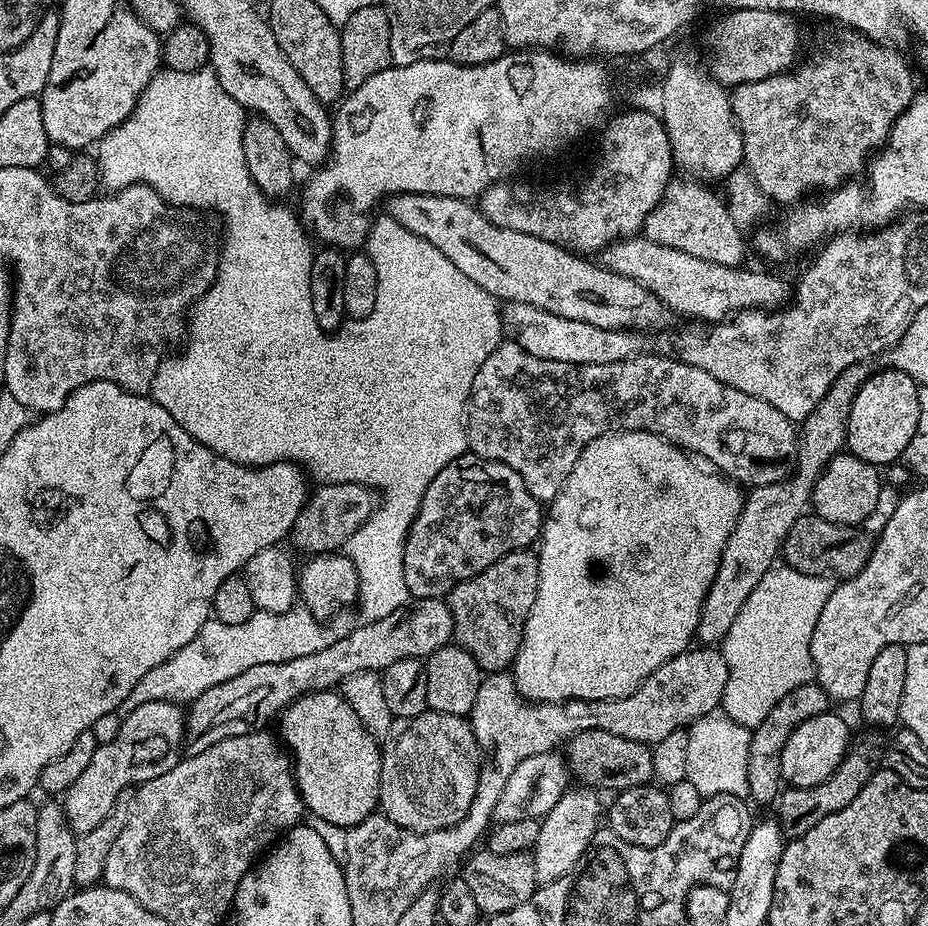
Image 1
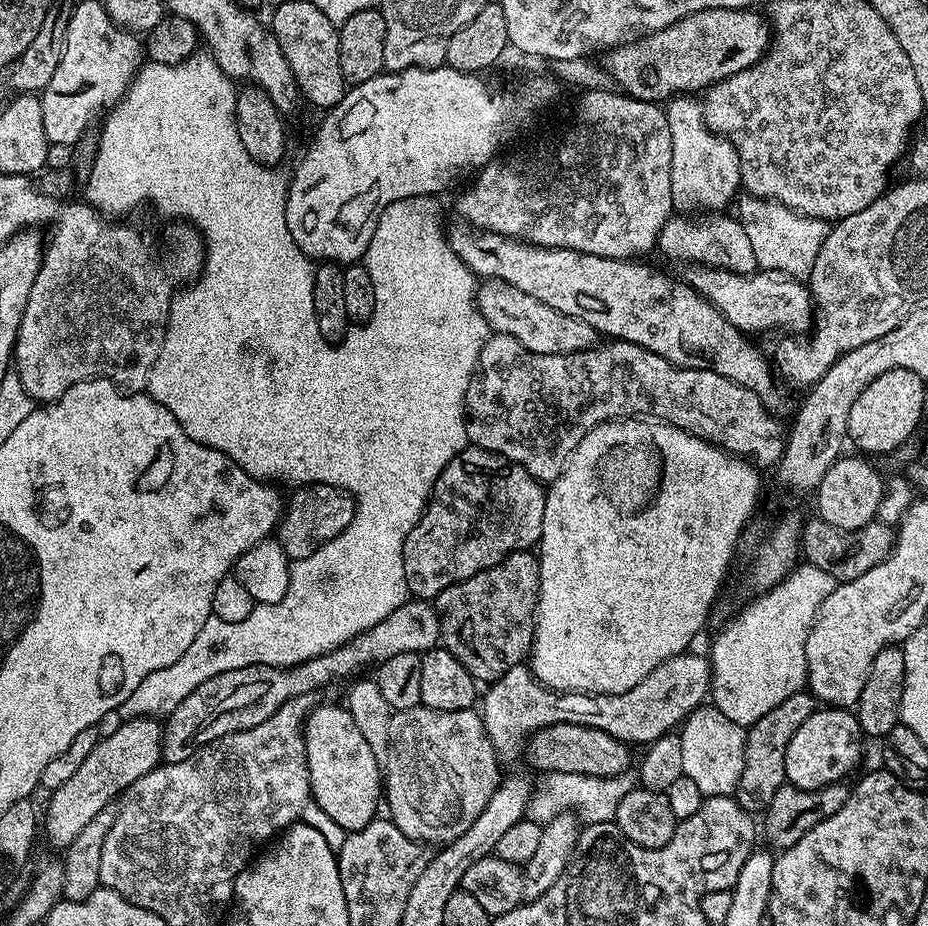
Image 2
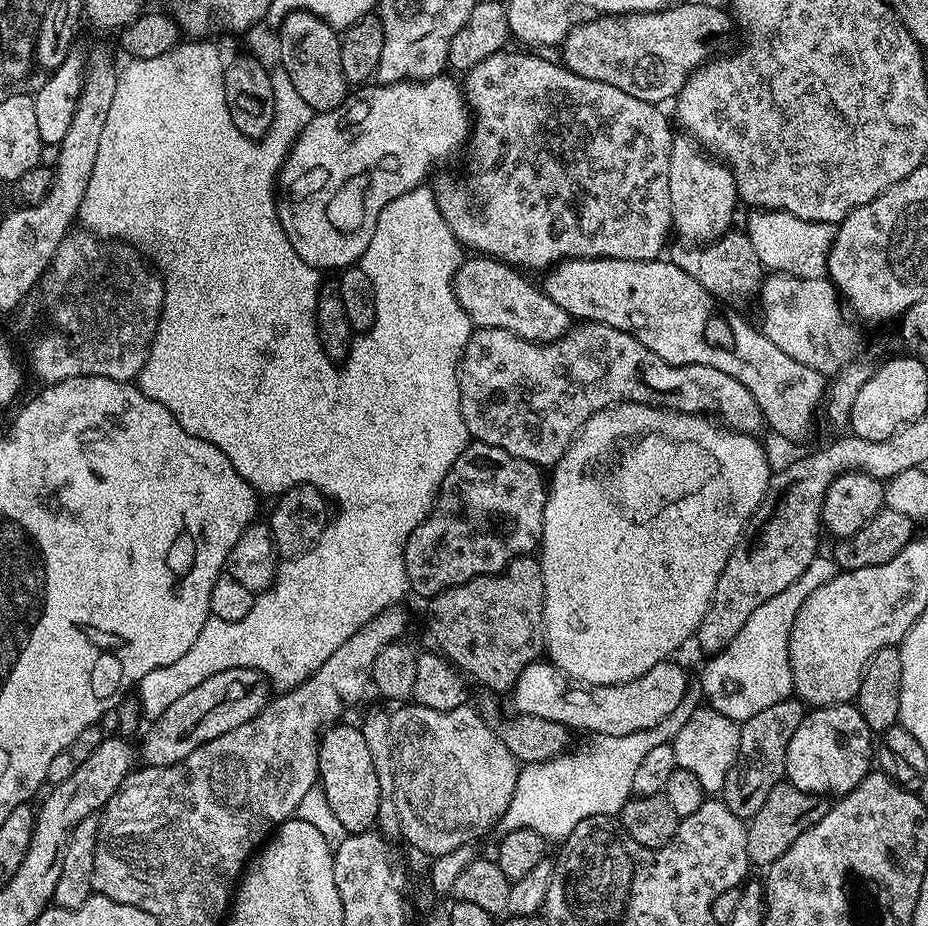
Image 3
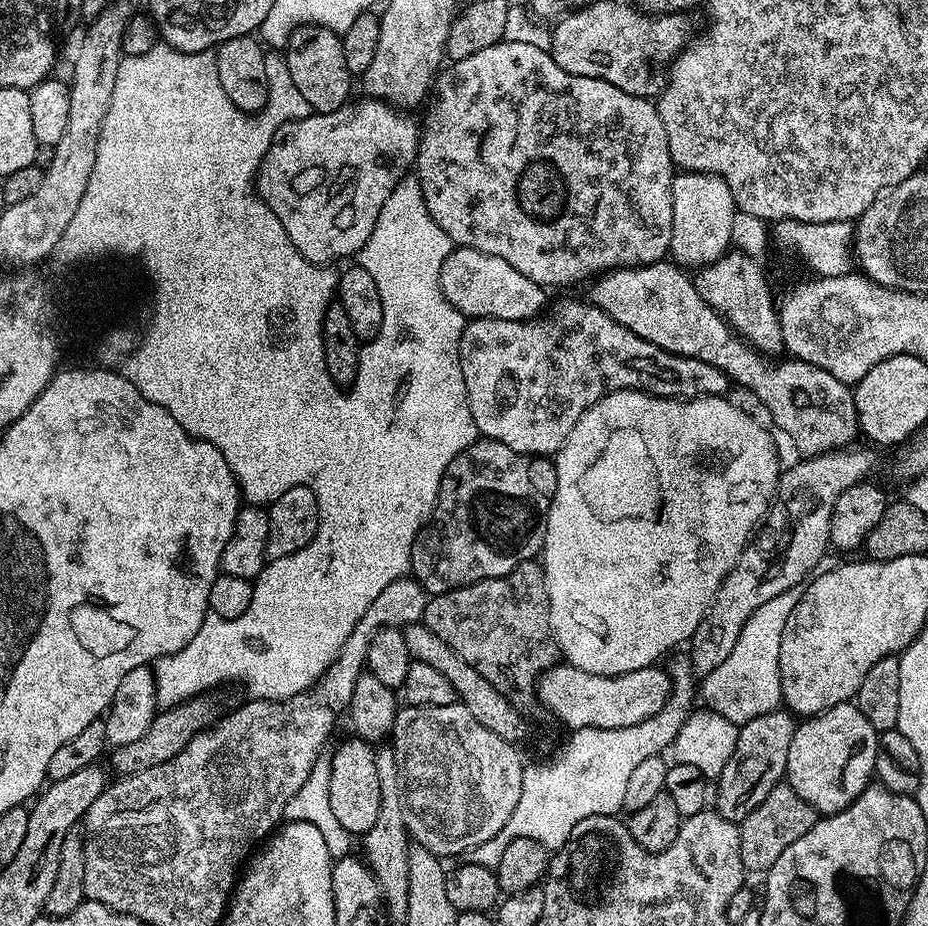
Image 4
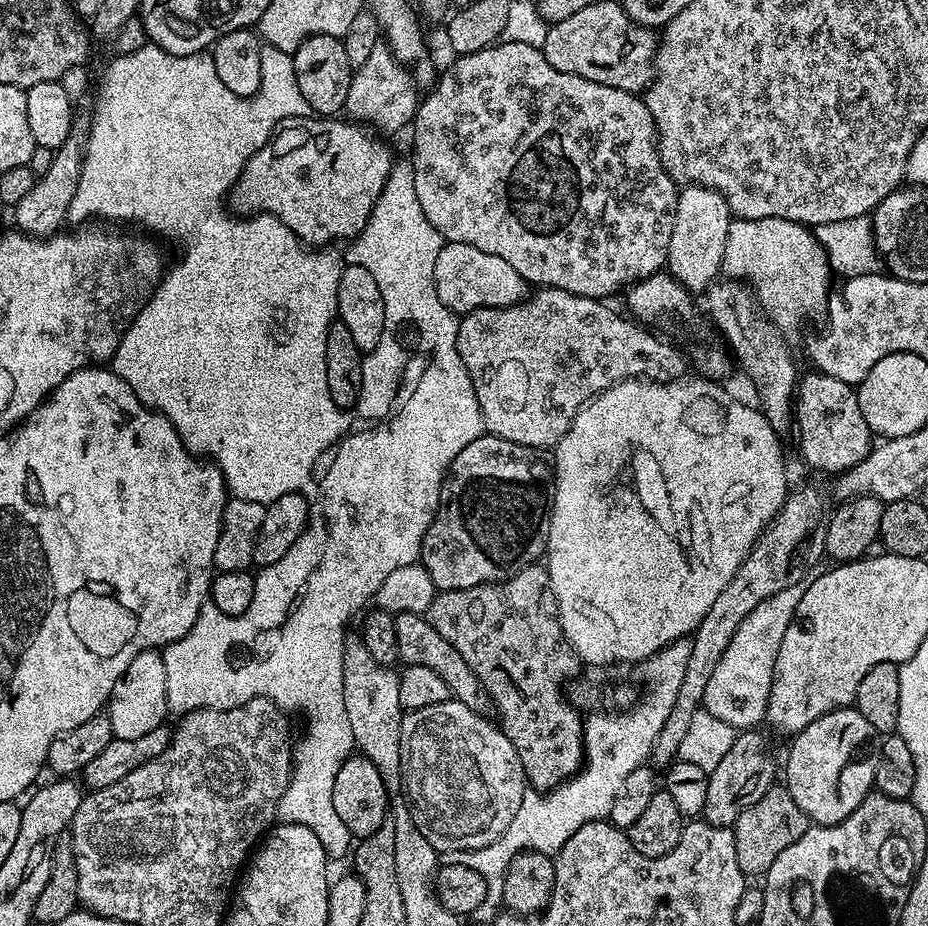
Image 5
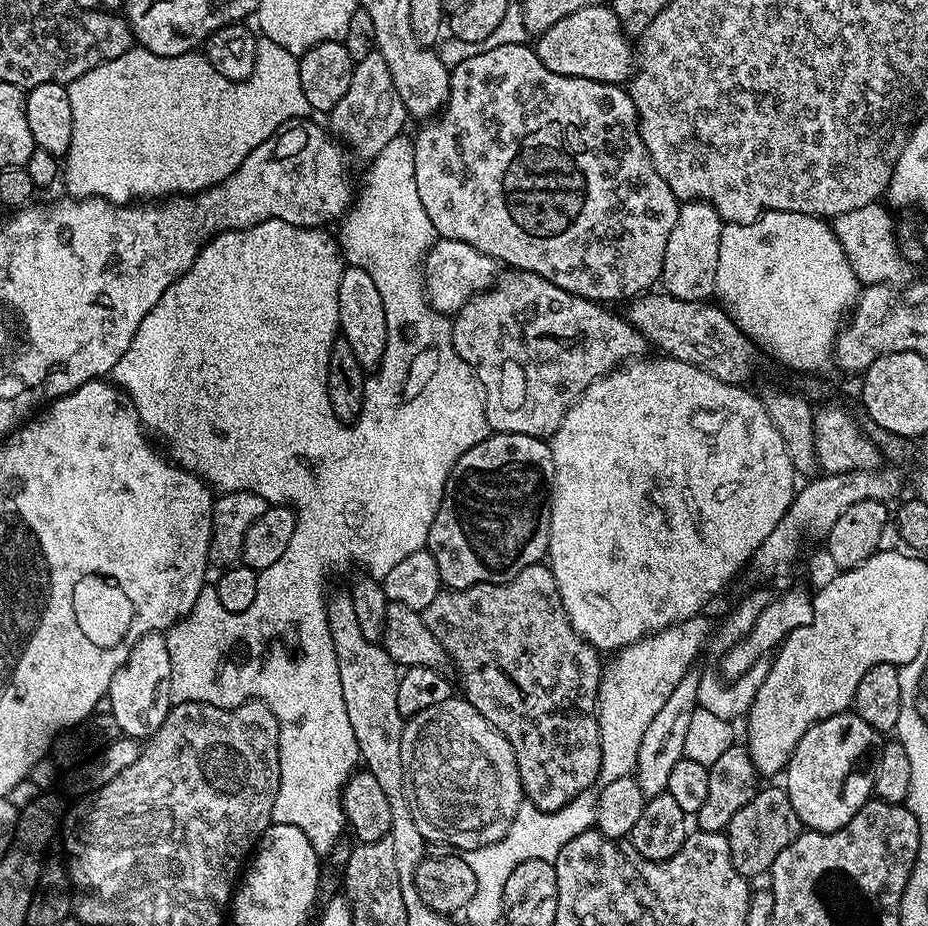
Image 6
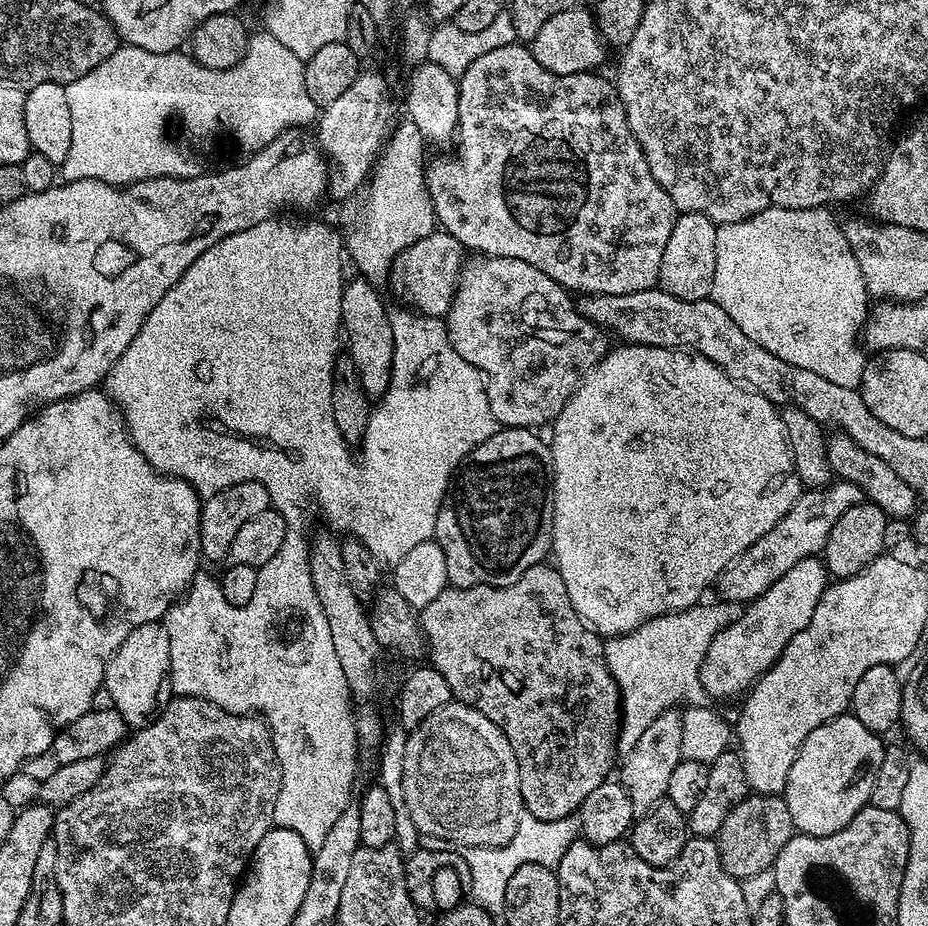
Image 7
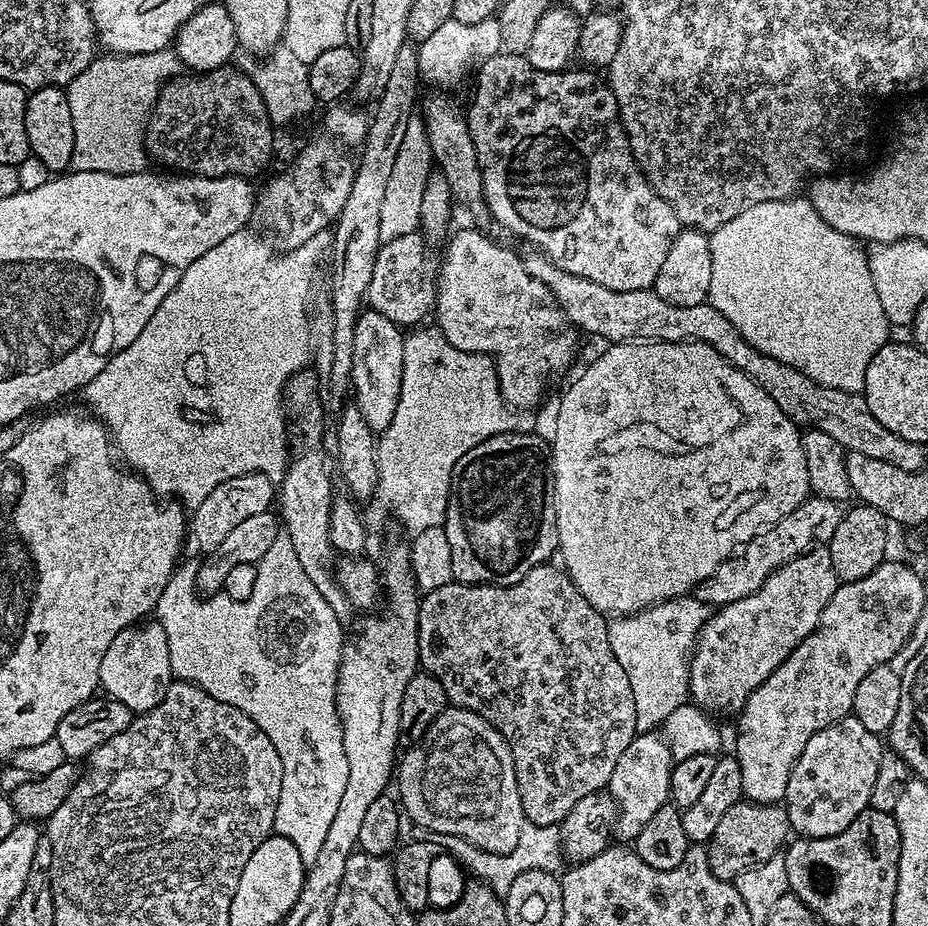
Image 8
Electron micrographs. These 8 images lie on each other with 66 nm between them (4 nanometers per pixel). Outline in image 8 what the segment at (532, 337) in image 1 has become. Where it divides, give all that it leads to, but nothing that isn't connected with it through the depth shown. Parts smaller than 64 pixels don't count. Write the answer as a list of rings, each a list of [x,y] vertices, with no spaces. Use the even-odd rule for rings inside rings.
[[[410,230],[393,240],[385,240],[376,251],[374,274],[366,297],[369,309],[390,318],[401,326],[416,326],[429,319],[436,307],[436,281],[434,268],[428,265],[430,244],[419,231]]]

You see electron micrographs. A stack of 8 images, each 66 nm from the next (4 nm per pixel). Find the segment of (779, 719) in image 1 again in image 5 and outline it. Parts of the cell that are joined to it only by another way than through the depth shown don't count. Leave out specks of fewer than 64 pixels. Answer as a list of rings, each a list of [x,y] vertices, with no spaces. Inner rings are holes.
[[[760,730],[741,731],[722,762],[718,762],[718,766],[714,766],[714,770],[708,774],[706,806],[702,819],[719,828],[731,828],[742,810],[754,806],[754,802],[758,802],[766,790],[774,787],[777,783],[776,776],[778,780],[778,764],[776,768],[776,760],[772,757],[772,748],[768,745],[767,738]]]

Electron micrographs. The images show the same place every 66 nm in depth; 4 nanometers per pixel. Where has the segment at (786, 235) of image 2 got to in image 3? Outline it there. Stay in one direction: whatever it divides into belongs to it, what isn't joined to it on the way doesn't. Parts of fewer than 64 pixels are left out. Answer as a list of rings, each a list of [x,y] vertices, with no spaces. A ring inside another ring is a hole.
[[[752,210],[747,213],[746,231],[758,262],[769,273],[785,272],[798,278],[819,280],[828,271],[828,255],[836,237],[837,225],[823,224],[813,220],[803,220],[789,212]]]

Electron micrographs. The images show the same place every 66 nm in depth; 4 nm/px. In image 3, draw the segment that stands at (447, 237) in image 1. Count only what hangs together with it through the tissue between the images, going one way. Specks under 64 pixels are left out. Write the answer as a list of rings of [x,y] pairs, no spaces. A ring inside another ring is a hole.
[[[622,258],[562,260],[559,264],[547,269],[545,276],[548,277],[545,278],[544,284],[542,283],[542,291],[556,302],[558,306],[562,306],[562,310],[566,310],[569,317],[575,318],[580,322],[605,324],[606,326],[612,326],[614,330],[622,330],[626,334],[630,334],[638,342],[642,342],[642,346],[646,346],[646,350],[658,354],[658,358],[662,358],[662,362],[667,364],[673,364],[674,366],[690,366],[691,364],[714,366],[714,370],[722,370],[722,374],[730,374],[730,378],[734,378],[734,382],[742,382],[742,386],[746,386],[746,390],[750,390],[750,398],[754,398],[754,402],[758,402],[758,410],[764,416],[765,425],[769,429],[772,427],[778,435],[785,436],[788,440],[802,439],[811,430],[812,419],[815,418],[816,411],[819,408],[821,411],[822,405],[825,403],[826,377],[822,373],[810,366],[806,366],[802,362],[794,362],[794,358],[790,358],[790,354],[782,354],[782,350],[778,350],[778,346],[774,346],[774,342],[770,342],[767,336],[760,331],[759,327],[752,325],[751,328],[738,313],[732,312],[729,316],[723,316],[720,313],[721,305],[716,297],[710,295],[702,286],[698,286],[698,282],[694,282],[694,278],[690,278],[690,274],[686,274],[686,270],[674,266],[672,261],[667,258],[657,258],[654,260],[623,260]]]

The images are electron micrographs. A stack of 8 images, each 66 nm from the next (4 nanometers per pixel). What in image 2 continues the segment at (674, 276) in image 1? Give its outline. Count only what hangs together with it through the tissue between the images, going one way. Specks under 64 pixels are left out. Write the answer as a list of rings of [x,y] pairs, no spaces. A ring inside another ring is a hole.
[[[692,266],[687,271],[682,276],[683,283],[709,300],[734,327],[745,334],[772,332],[775,328],[780,334],[804,334],[814,323],[812,294],[795,276],[787,276],[769,268],[746,276],[703,266]]]

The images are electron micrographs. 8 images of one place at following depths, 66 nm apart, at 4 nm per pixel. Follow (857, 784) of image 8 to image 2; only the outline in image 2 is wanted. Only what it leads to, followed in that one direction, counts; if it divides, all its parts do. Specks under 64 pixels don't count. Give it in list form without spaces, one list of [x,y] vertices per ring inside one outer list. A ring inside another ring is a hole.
[[[821,707],[812,712],[794,730],[790,746],[786,746],[785,781],[802,790],[818,790],[831,784],[841,783],[860,764],[860,755],[864,752],[860,724],[855,711],[846,708]]]

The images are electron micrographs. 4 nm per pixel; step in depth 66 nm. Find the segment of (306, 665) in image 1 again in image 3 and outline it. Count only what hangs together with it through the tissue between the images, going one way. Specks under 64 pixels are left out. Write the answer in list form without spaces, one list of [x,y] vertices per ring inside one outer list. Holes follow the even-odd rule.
[[[231,668],[206,678],[206,682],[194,686],[194,690],[186,690],[186,694],[182,694],[182,698],[178,698],[174,706],[170,706],[160,716],[155,717],[153,724],[156,725],[145,734],[144,745],[139,745],[139,759],[149,768],[165,768],[190,758],[190,754],[194,754],[198,746],[253,720],[269,704],[268,688],[270,689],[268,677],[253,668]]]

